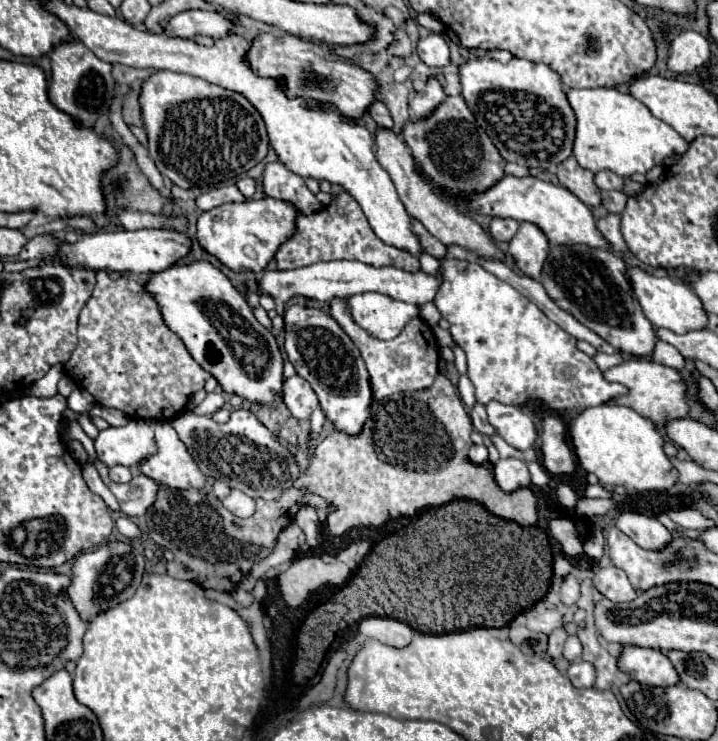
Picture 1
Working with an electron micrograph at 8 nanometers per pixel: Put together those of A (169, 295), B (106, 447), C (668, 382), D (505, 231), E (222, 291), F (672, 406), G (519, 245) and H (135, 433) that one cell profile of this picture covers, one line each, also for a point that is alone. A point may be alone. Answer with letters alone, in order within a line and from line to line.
A E
B H
C F
D
G

